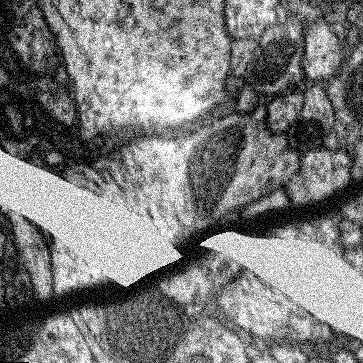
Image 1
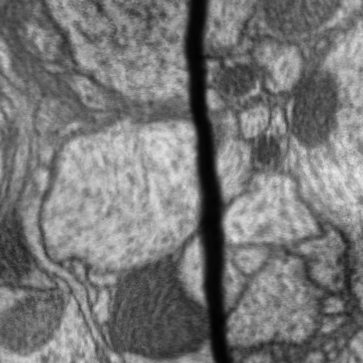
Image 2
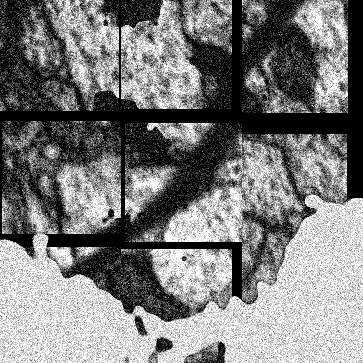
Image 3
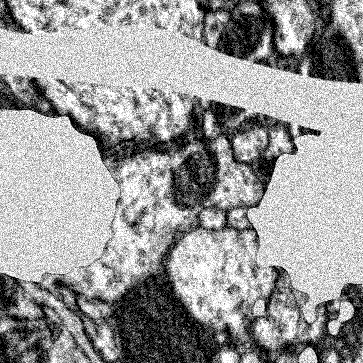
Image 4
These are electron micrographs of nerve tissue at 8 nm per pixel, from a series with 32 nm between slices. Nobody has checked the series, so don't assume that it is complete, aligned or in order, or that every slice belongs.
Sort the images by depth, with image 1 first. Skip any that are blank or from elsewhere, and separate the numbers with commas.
1, 3, 4, 2

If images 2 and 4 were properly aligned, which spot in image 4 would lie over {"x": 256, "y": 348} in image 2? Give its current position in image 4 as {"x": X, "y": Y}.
{"x": 284, "y": 346}

